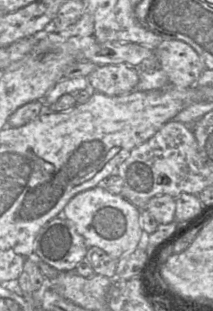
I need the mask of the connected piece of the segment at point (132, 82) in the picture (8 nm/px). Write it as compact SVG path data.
M126 64L100 65L87 77L89 87L106 96L120 96L136 89L139 76Z

